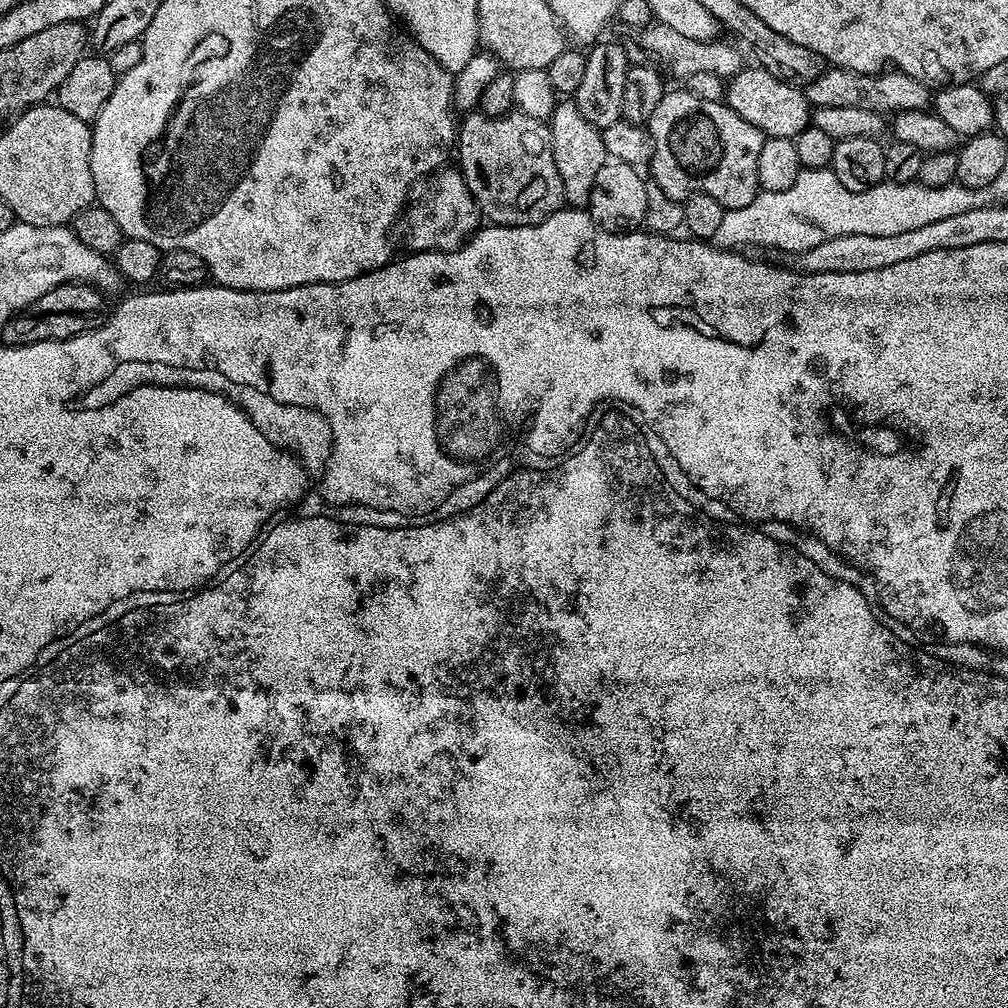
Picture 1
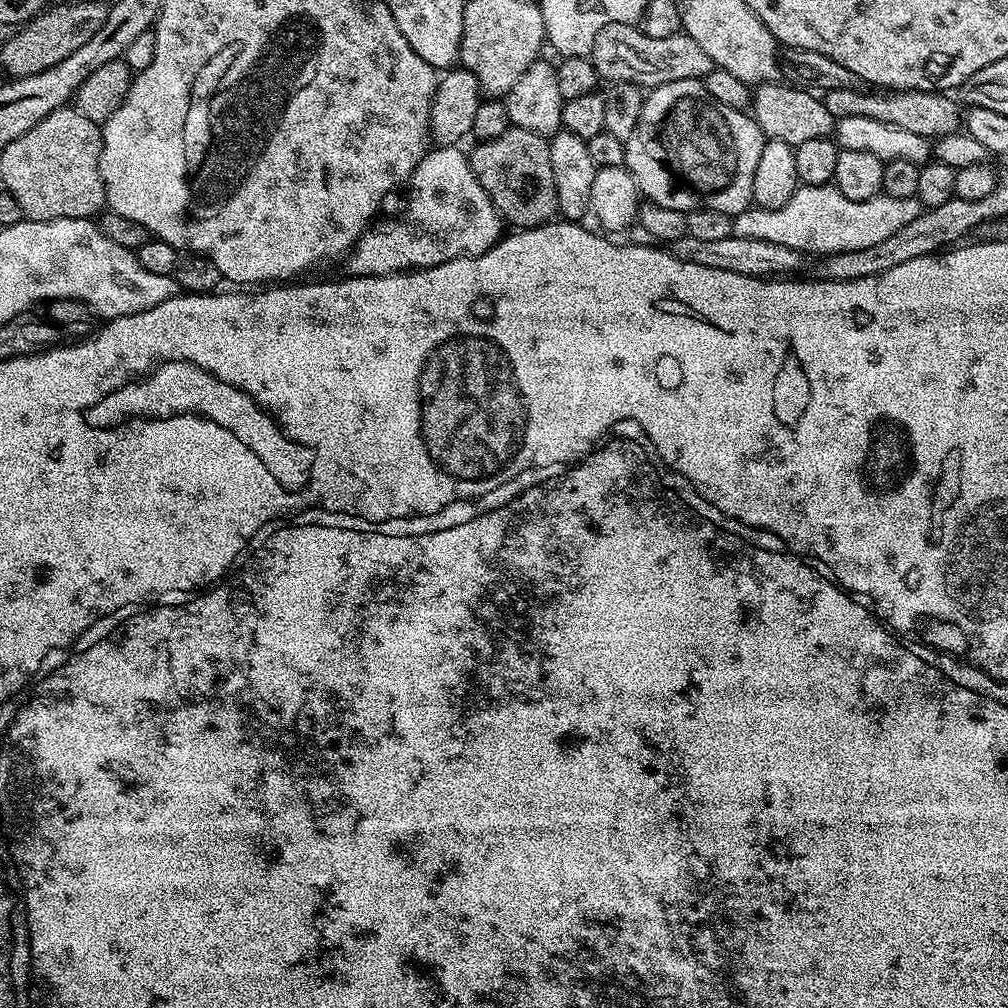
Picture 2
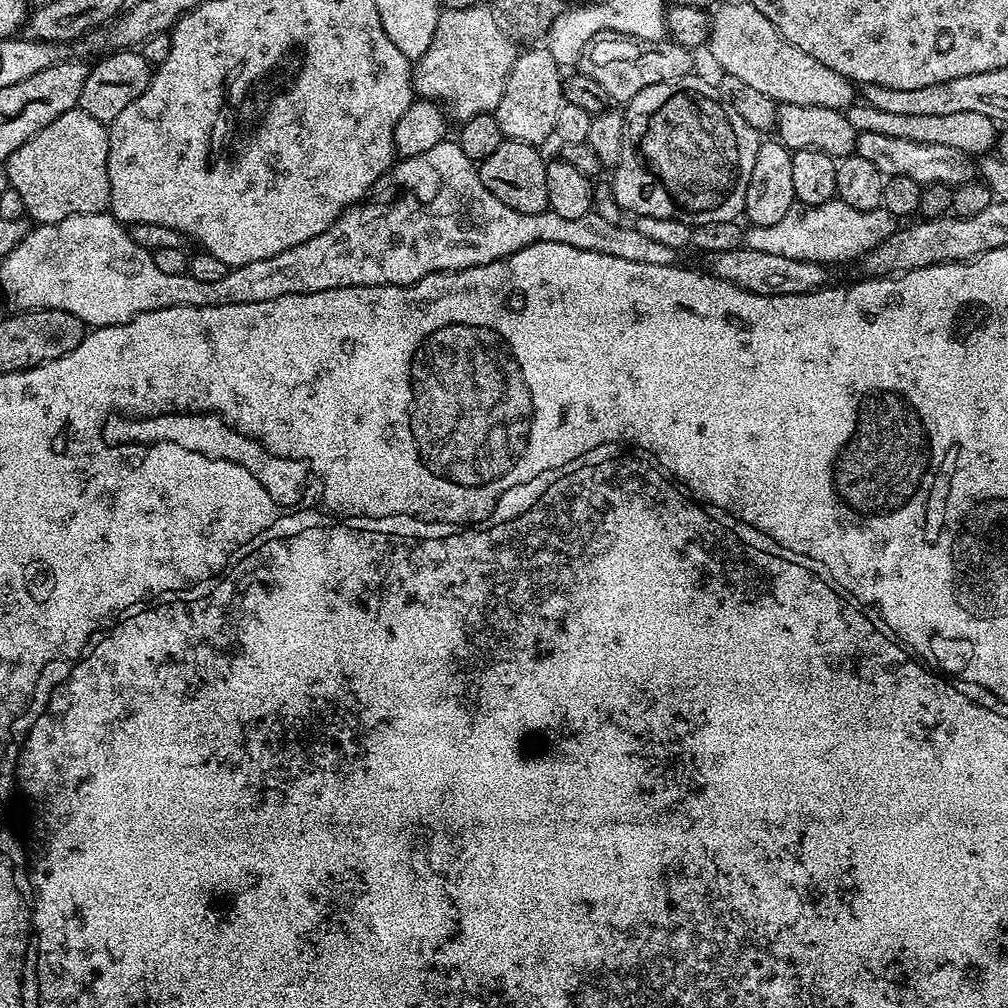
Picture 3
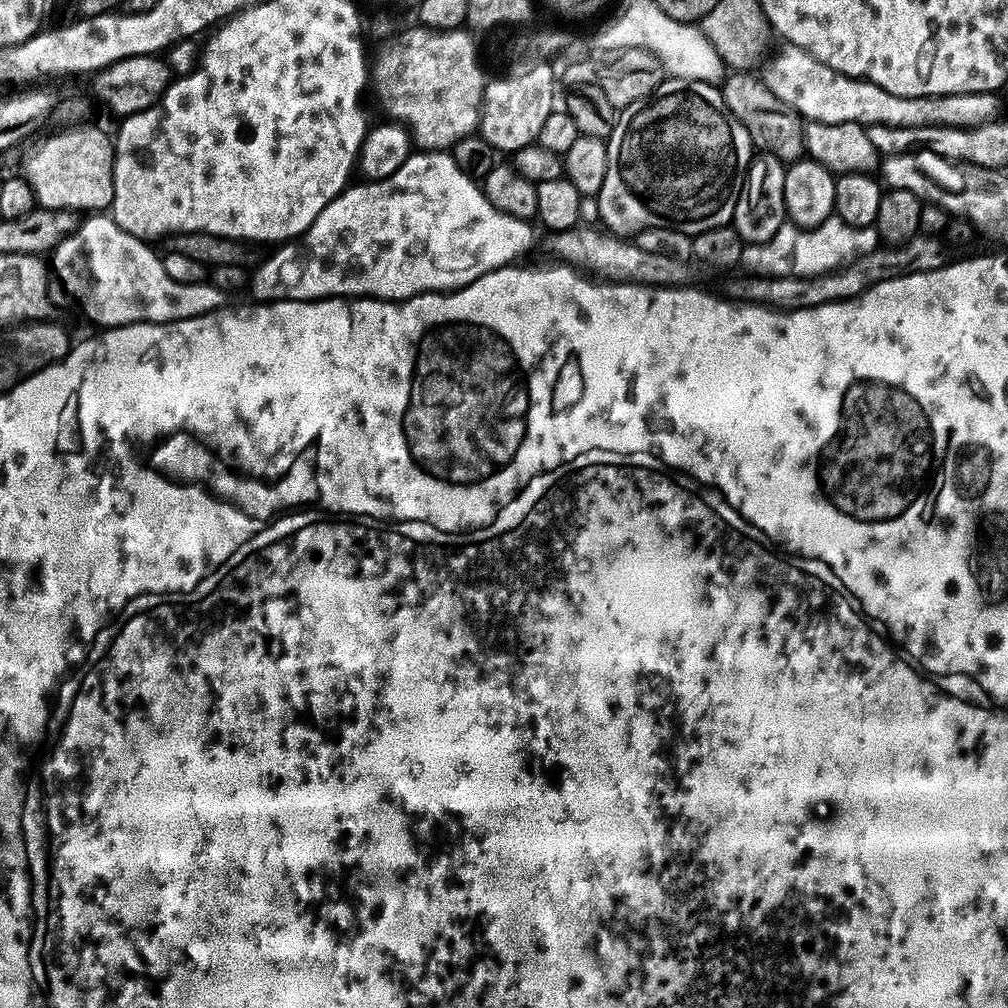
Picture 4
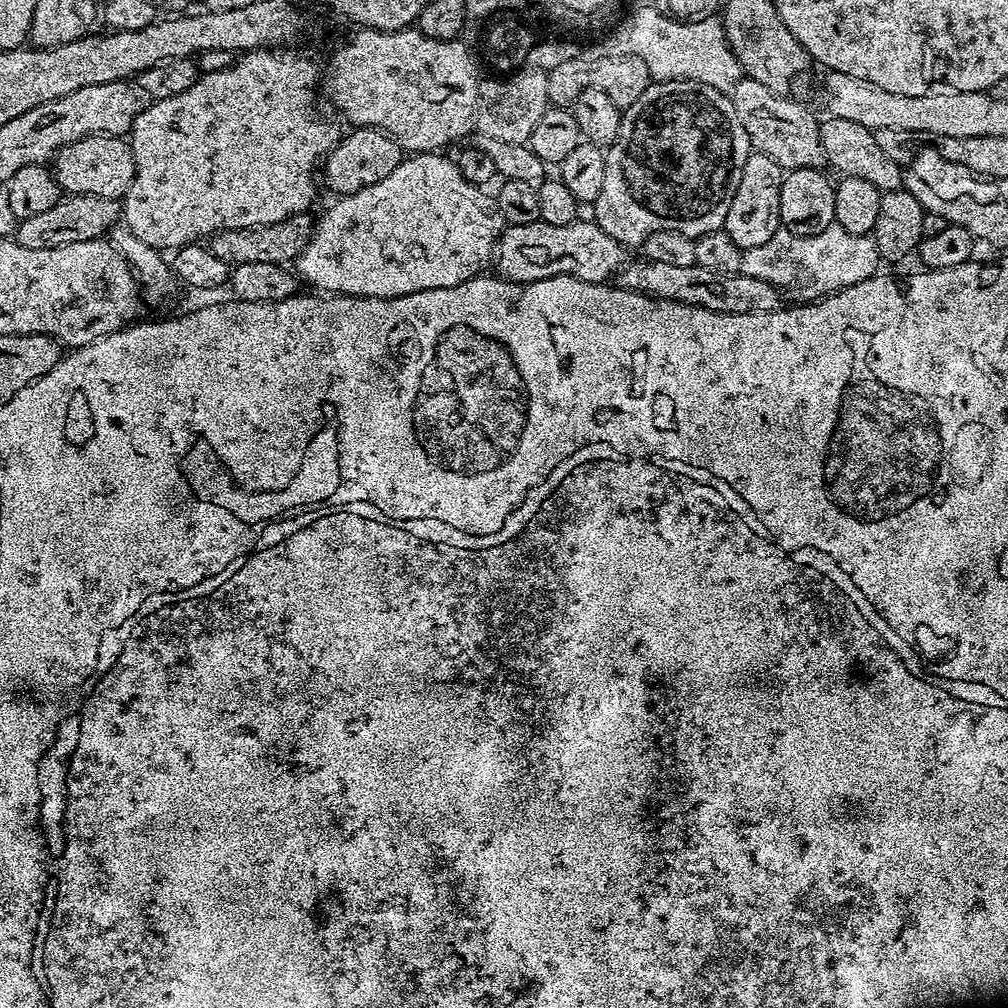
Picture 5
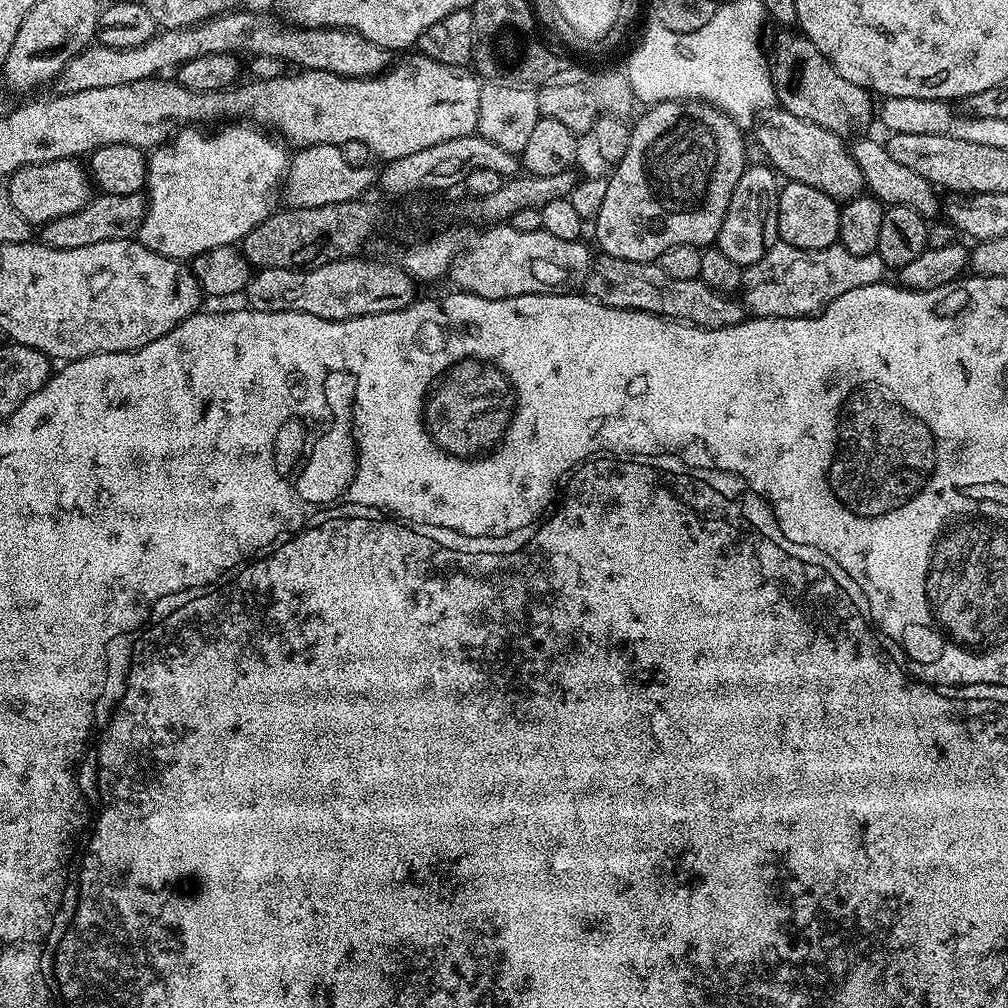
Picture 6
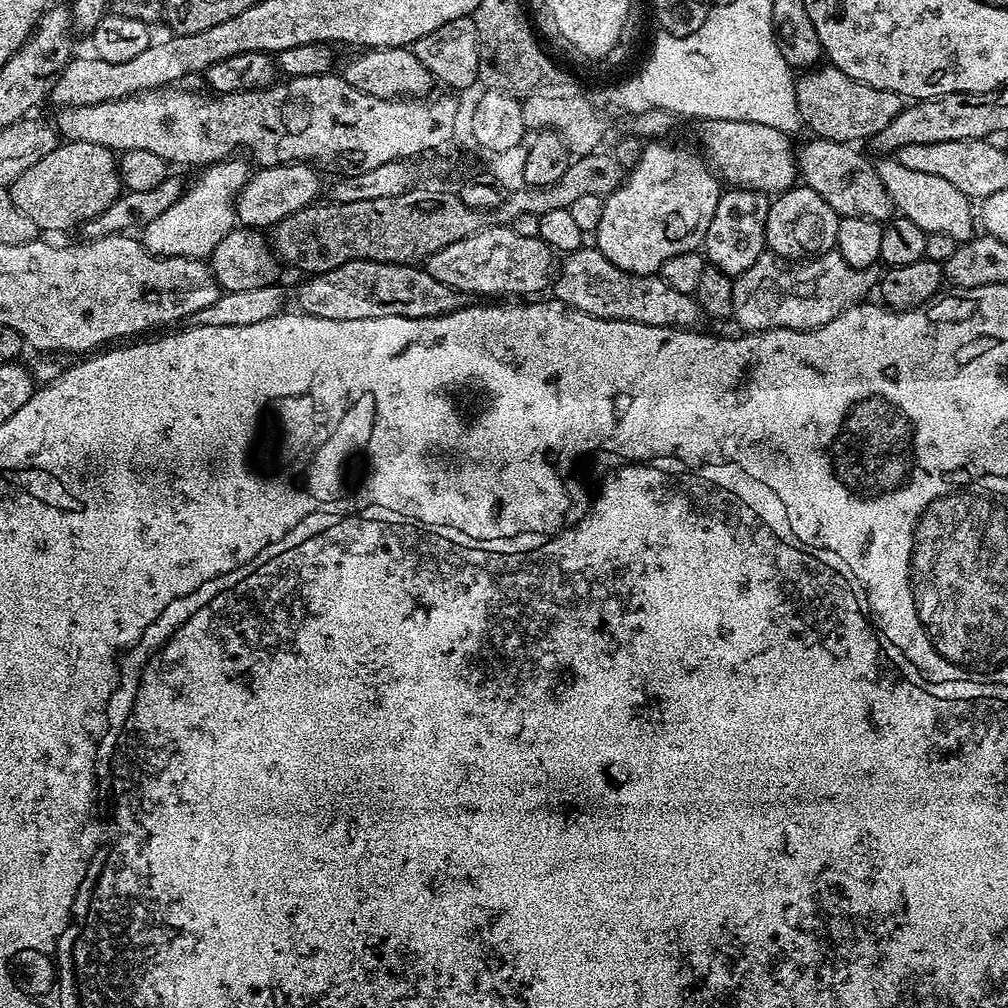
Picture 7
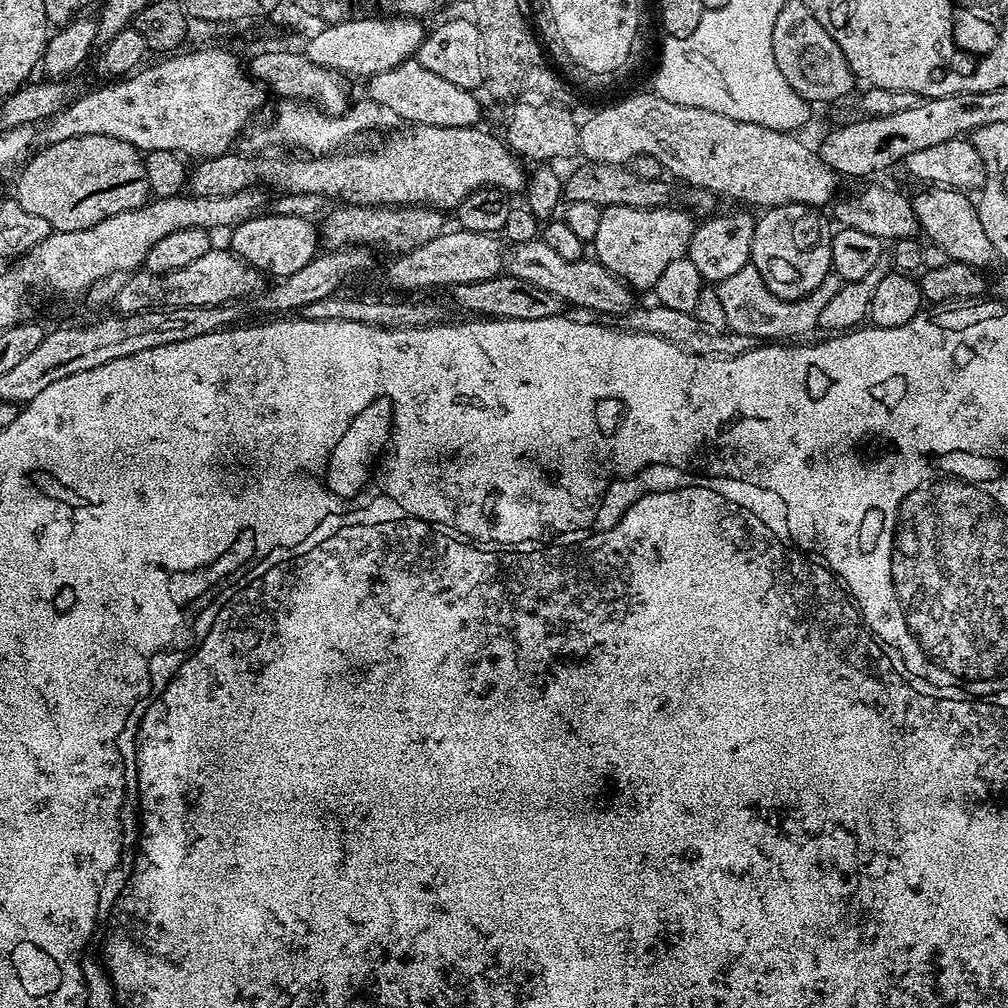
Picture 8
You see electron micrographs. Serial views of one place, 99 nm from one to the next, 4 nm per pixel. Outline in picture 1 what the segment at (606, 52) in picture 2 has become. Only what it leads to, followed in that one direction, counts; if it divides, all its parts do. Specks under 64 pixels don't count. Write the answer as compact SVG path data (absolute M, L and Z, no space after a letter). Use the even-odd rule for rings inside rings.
M659 22L639 29L633 36L636 37L626 44L629 57L659 68L665 77L677 76L680 82L687 81L690 74L718 74L722 78L731 78L737 76L746 64L745 53L735 43L727 44L724 38L715 40L686 38Z

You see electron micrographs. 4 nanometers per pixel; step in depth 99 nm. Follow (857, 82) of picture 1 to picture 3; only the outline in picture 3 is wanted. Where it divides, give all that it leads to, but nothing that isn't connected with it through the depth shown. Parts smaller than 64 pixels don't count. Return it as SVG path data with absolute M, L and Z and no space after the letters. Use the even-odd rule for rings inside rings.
M863 102L853 103L846 115L850 126L859 134L886 134L889 138L906 138L910 142L926 142L938 146L950 146L959 152L966 152L972 158L991 153L996 147L998 135L997 121L986 114L974 114L962 110L962 114L890 114L883 110L874 110L874 106Z

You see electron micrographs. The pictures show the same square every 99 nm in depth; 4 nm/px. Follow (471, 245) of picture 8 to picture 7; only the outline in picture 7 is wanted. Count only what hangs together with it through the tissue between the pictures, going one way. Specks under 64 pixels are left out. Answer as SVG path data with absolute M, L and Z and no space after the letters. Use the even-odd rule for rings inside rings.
M510 226L503 228L483 228L462 242L450 242L442 250L428 257L428 273L438 282L446 282L454 290L463 292L472 298L528 298L531 292L540 292L554 280L554 253L539 236L522 238L514 234Z

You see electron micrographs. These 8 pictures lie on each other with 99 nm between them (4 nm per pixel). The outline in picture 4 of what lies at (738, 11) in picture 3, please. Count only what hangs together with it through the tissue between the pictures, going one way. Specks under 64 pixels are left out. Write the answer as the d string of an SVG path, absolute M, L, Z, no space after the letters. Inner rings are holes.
M790 43L764 68L762 82L786 106L790 106L808 122L854 122L855 124L882 124L884 126L930 126L941 124L947 128L973 128L979 124L989 124L1001 114L997 97L991 92L974 94L954 94L953 96L923 96L922 98L902 98L874 86L869 80L850 78L830 70L818 62L806 50Z

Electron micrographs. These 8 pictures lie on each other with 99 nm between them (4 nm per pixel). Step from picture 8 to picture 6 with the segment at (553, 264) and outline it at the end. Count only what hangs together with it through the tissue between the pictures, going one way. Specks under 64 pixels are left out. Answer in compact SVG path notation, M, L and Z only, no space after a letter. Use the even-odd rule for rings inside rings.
M597 255L582 288L590 299L602 306L649 312L668 320L683 320L699 328L729 328L746 319L746 309L739 299L706 286L706 282L698 278L670 278L656 262L626 262L626 258Z

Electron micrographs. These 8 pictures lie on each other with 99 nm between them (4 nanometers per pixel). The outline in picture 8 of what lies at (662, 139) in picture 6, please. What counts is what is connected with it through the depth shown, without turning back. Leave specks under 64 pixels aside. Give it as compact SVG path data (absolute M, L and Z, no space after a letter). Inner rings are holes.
M610 206L602 211L602 222L594 241L594 256L602 266L606 266L606 270L613 272L629 288L652 290L670 262L678 262L678 258L687 256L693 227L693 217L680 206Z

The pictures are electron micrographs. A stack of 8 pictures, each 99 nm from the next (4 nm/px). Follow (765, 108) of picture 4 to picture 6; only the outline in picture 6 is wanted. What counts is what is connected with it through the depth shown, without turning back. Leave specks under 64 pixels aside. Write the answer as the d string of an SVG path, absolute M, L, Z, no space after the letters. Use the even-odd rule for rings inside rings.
M779 106L763 113L755 128L756 140L764 151L763 159L785 181L814 186L814 190L822 190L822 194L837 202L853 200L865 191L858 162L854 162L851 151L845 145L844 148L840 145L843 144L841 137L830 130L822 130L822 126L814 126L814 122L794 118L794 114L785 112Z

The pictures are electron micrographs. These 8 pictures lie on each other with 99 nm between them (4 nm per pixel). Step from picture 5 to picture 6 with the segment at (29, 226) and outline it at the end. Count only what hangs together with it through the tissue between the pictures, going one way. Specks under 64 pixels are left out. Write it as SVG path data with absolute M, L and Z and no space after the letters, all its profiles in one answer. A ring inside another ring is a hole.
M141 193L93 195L82 210L74 214L66 214L62 218L54 218L43 225L38 232L39 243L48 248L74 250L78 246L94 246L94 242L110 242L111 240L130 240L137 235L140 222L144 217L146 200Z

